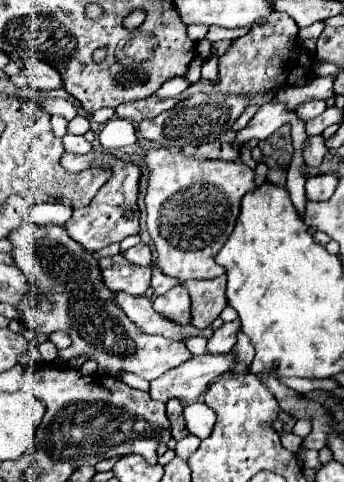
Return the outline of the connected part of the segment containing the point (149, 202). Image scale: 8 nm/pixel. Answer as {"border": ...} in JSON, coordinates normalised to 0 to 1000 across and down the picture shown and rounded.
{"border":[[[430,307],[419,315],[430,349],[424,390],[424,469],[448,502],[453,548],[477,568],[523,585],[570,577],[628,577],[651,568],[628,548],[628,527],[663,498],[698,444],[703,407],[733,398],[738,353],[703,336],[576,332],[523,320],[494,320],[483,307]]]}

